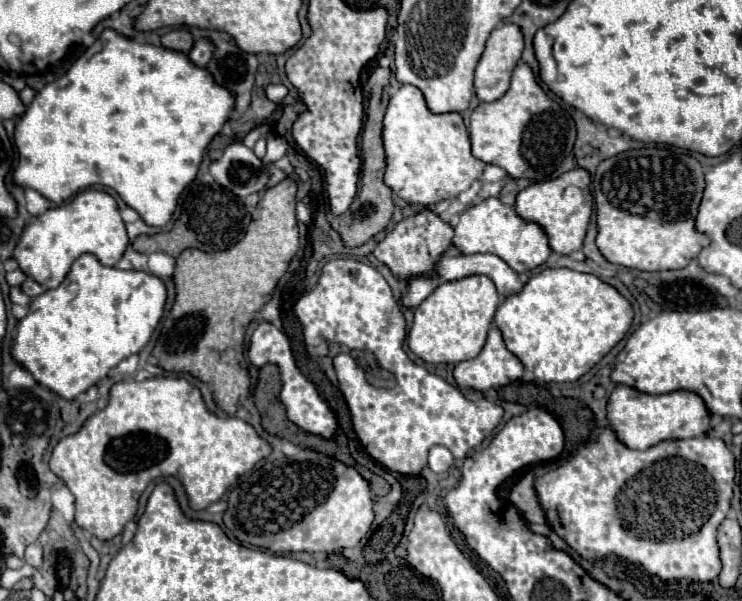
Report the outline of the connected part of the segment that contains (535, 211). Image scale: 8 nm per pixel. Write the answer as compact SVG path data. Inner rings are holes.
M574 168L570 172L564 172L558 178L546 180L546 182L536 182L528 188L524 188L518 198L516 198L516 212L526 218L532 220L536 224L540 224L550 240L550 248L556 254L572 254L574 250L580 250L588 224L590 224L590 216L592 216L592 192L590 192L590 172L584 168Z

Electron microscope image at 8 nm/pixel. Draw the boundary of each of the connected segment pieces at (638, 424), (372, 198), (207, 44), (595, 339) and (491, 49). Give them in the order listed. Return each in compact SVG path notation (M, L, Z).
M618 384L608 398L608 420L616 436L624 440L630 448L644 450L664 440L682 440L708 434L712 430L712 414L706 408L704 400L688 390L676 390L668 394L646 394L636 388Z
M376 68L376 72L372 72L370 80L370 104L368 104L368 120L364 124L364 132L362 132L362 186L350 206L350 210L342 216L334 216L328 214L330 224L334 226L334 230L340 232L342 240L346 246L360 246L366 240L370 240L372 236L376 236L378 232L382 232L388 222L392 220L392 212L394 212L394 194L392 190L384 184L384 172L386 172L386 154L384 154L384 142L382 142L382 118L386 114L386 106L388 106L388 86L390 86L390 68Z
M200 38L200 40L196 40L196 44L194 44L194 48L188 52L188 56L190 56L190 60L194 62L194 64L198 64L198 66L206 66L208 64L208 60L212 58L212 52L216 50L216 46L214 46L214 42L210 40L210 38Z
M554 268L542 270L532 276L524 292L506 298L496 310L496 326L500 328L508 350L520 358L526 370L530 370L538 380L544 382L574 382L592 366L596 366L630 330L634 320L632 304L610 284L600 280L594 274L576 272L570 268Z
M502 24L492 30L486 50L476 66L474 88L484 102L498 100L510 84L510 74L524 50L524 36L518 24Z

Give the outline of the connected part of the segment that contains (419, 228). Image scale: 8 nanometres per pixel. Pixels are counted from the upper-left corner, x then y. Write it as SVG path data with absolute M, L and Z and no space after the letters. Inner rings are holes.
M418 212L394 224L394 228L380 240L374 248L374 256L390 268L390 272L402 282L408 284L416 276L436 276L436 262L452 246L454 228L444 222L436 212Z

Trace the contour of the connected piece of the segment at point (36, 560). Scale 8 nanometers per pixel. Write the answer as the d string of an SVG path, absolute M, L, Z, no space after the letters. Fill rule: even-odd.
M30 544L26 548L26 554L24 554L24 560L34 566L34 568L40 568L44 564L44 548L40 544Z

